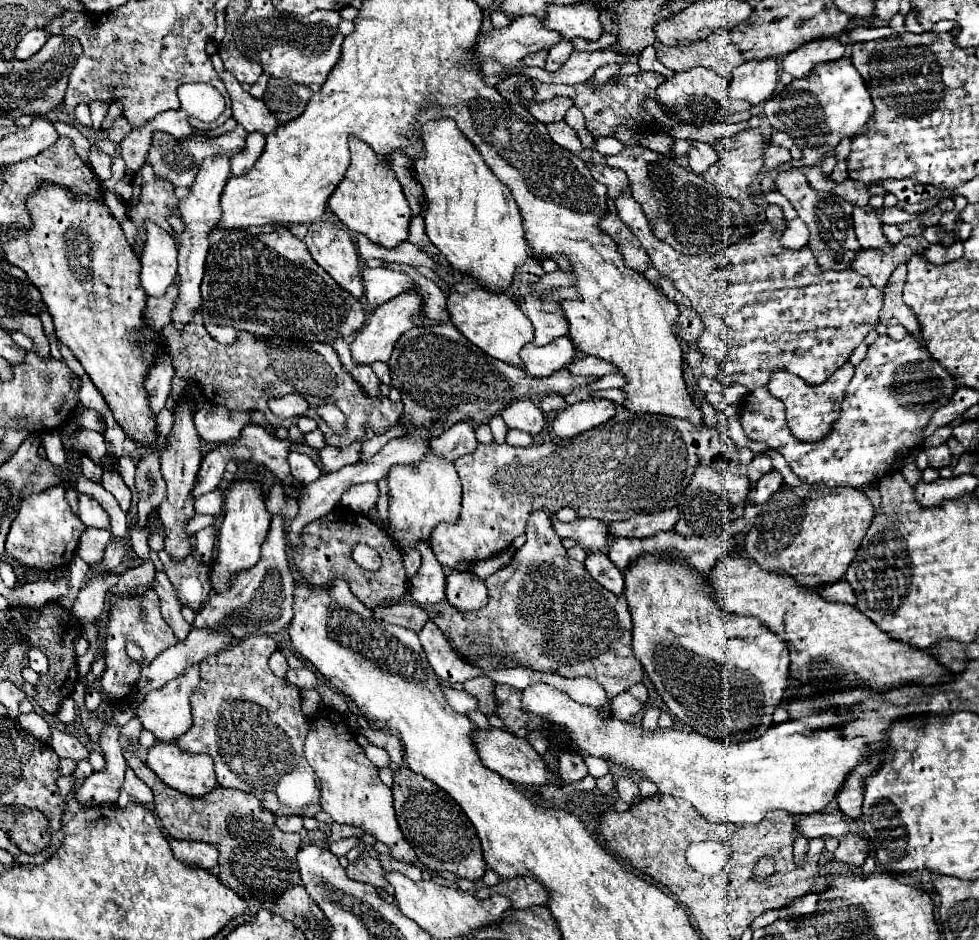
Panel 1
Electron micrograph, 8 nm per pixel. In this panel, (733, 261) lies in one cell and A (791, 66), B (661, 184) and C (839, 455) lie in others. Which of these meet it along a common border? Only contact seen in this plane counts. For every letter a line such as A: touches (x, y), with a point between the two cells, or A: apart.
A: apart
B: touches (665, 241)
C: touches (758, 387)

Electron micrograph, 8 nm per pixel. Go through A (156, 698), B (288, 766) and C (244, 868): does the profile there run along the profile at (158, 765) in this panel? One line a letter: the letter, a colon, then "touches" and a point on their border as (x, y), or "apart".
A: touches (165, 742)
B: touches (200, 753)
C: touches (173, 787)

